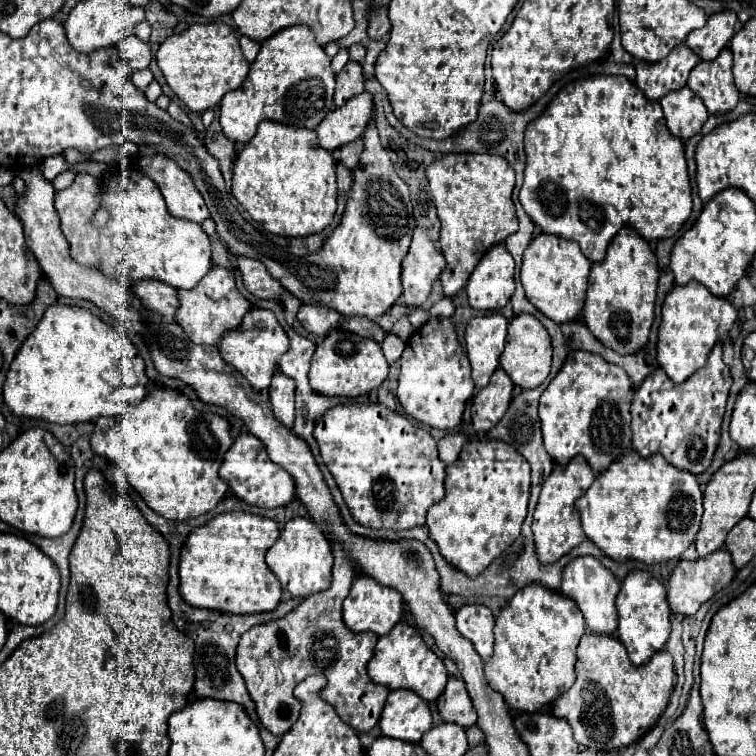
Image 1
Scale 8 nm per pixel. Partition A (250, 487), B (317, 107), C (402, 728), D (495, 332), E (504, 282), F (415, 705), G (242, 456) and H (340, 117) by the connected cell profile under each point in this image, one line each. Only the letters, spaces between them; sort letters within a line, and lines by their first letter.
A G
B
C F
D
E
H

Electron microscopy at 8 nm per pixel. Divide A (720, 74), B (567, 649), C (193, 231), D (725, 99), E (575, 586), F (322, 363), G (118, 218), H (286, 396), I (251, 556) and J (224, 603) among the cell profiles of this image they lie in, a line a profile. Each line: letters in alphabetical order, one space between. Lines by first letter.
A D
B
C G
E
F
H
I J

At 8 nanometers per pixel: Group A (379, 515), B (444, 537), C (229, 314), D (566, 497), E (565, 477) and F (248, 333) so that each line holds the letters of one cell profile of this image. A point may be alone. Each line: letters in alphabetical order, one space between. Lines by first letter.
A
B
C
D E
F

